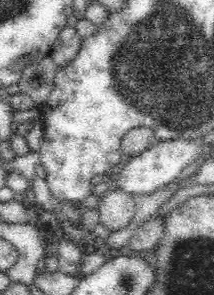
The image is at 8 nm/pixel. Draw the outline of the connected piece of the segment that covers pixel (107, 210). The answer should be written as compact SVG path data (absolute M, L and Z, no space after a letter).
M116 187L114 190L105 191L99 197L95 210L99 214L97 223L110 230L121 229L133 219L136 196Z

